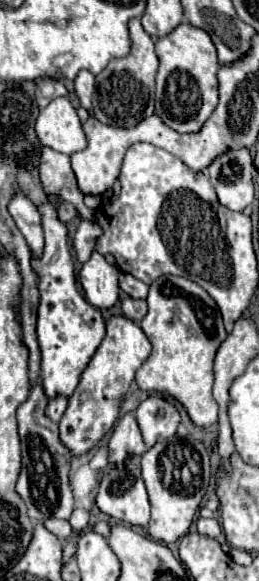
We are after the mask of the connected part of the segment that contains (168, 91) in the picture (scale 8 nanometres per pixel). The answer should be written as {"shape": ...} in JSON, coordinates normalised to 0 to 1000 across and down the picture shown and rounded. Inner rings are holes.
{"shape":[[[730,40],[683,43],[653,60],[606,67],[598,74],[614,98],[606,122],[606,160],[598,160],[598,194],[691,229],[753,229],[799,208],[799,201],[838,184],[846,139],[838,139],[838,88],[815,74],[799,53],[737,46]]]}

